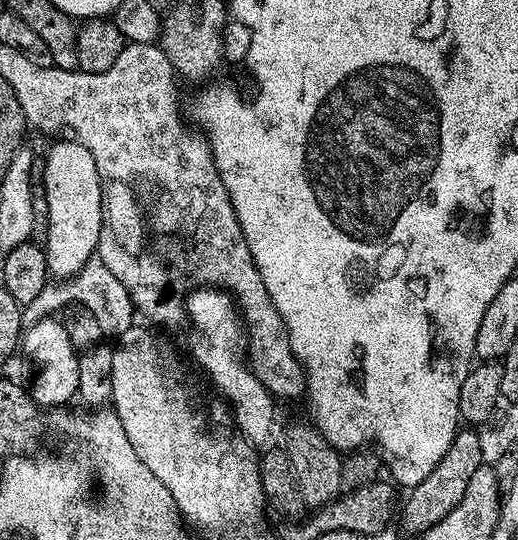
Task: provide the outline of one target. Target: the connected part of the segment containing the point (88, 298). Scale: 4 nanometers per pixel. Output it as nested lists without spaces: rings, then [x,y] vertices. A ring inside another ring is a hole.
[[[93,254],[83,264],[82,270],[73,276],[72,286],[67,295],[66,288],[62,284],[65,283],[50,280],[32,302],[23,305],[21,309],[21,327],[23,329],[34,326],[35,323],[47,319],[51,314],[61,311],[67,302],[78,302],[89,308],[95,315],[103,335],[107,337],[118,338],[135,325],[136,311],[129,292],[122,282],[118,281],[118,278],[107,269],[100,256]]]

